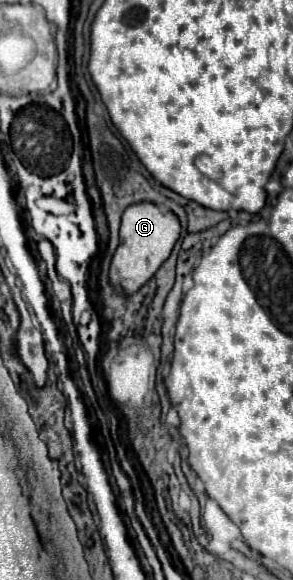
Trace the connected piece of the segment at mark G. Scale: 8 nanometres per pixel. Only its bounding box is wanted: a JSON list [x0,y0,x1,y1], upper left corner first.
[110,201,180,293]

